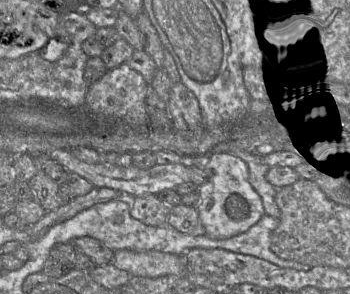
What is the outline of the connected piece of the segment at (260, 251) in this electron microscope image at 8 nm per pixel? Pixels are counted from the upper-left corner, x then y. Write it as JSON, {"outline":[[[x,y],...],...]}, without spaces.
{"outline":[[[264,213],[261,219],[246,232],[226,239],[214,239],[213,243],[207,244],[234,253],[252,255],[280,267],[294,268],[302,271],[310,270],[311,266],[297,261],[285,260],[271,250],[271,237],[279,223],[279,217]]]}

